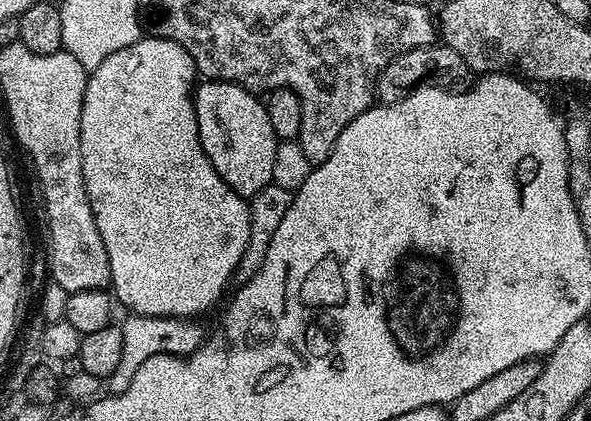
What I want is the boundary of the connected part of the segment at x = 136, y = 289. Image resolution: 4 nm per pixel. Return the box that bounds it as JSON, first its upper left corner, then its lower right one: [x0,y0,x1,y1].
[82,38,250,318]

